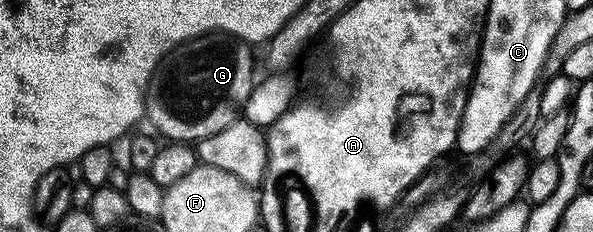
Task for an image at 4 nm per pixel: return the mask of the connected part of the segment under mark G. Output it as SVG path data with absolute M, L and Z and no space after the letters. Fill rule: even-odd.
M197 39L175 49L164 58L159 69L152 74L152 82L146 94L146 117L158 132L172 143L195 143L210 135L218 135L230 123L234 123L242 113L248 98L252 95L252 57L247 48L237 47L224 39Z

